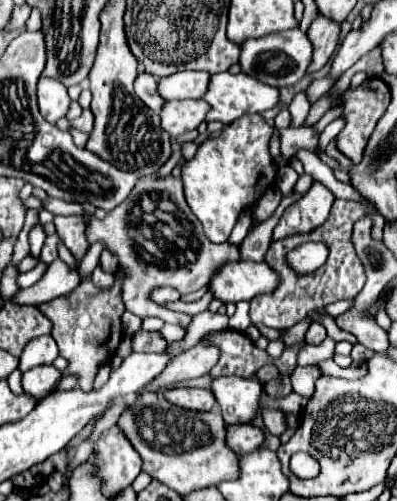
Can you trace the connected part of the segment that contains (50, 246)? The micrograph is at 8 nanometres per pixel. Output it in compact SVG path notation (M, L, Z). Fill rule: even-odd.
M57 233L55 235L47 235L45 245L43 245L43 251L41 251L41 257L39 257L41 263L47 263L49 265L51 261L57 259L57 241L59 241Z

